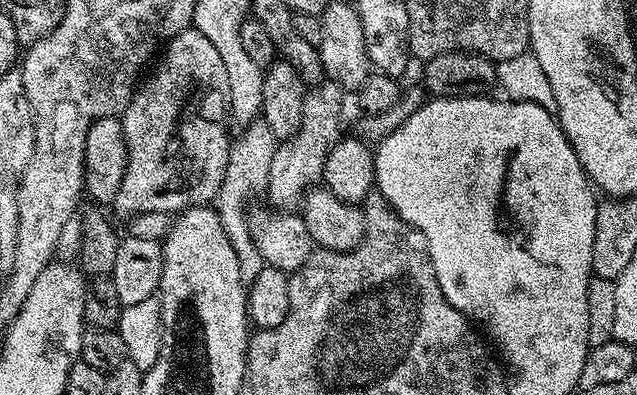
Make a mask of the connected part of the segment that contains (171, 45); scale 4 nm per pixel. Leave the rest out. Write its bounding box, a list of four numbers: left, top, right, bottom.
[112,27,232,218]

